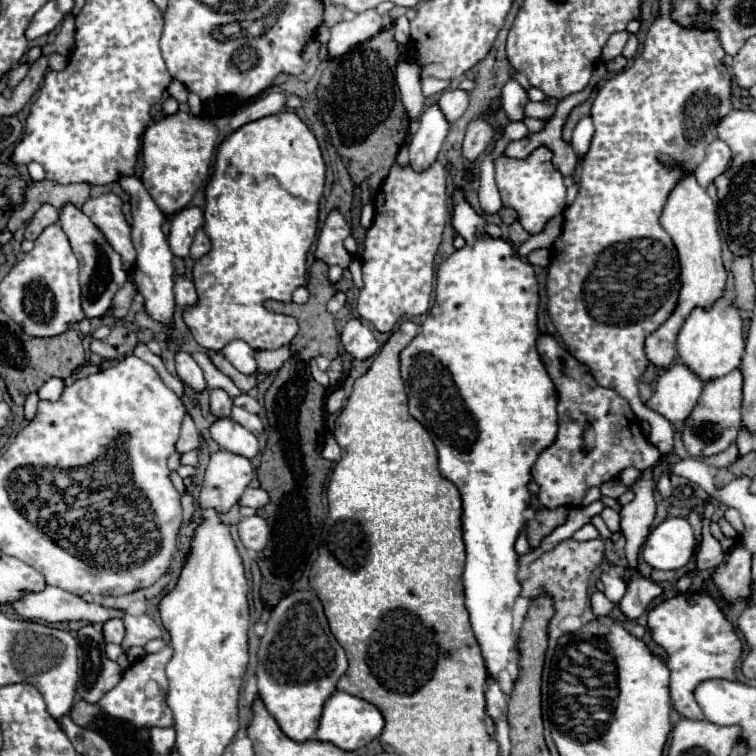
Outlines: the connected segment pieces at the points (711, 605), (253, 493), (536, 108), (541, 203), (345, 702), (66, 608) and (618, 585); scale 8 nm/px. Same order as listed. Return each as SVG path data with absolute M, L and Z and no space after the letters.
M709 591L681 593L665 599L649 611L649 629L653 641L665 649L665 665L671 671L671 703L681 717L703 721L705 715L695 701L695 689L707 679L735 681L735 667L741 657L741 639L733 623L725 617L719 603Z
M247 487L247 489L245 489L245 493L241 495L239 503L241 503L241 505L245 505L245 507L261 509L261 507L265 507L265 505L269 503L269 495L267 495L267 491L263 491L263 489Z
M547 99L543 103L531 103L531 109L525 111L527 117L533 117L533 119L545 119L545 117L551 117L555 113L555 107L557 107L557 99Z
M545 147L535 149L525 161L499 157L495 161L495 181L503 199L503 205L513 207L519 213L519 223L529 233L539 233L545 223L565 209L565 185L563 175L551 165L551 153Z
M335 691L325 701L321 723L319 723L319 729L317 729L317 739L319 741L329 741L343 751L357 751L357 749L369 745L373 739L377 739L381 735L383 727L385 727L385 719L375 705L371 705L369 701L359 699L355 695Z
M45 587L45 591L41 593L25 593L23 601L17 601L11 607L25 619L43 619L49 623L55 621L105 623L109 619L121 619L125 615L121 609L87 603L79 595L73 595L59 587Z
M603 573L601 581L603 581L603 585L605 585L605 595L607 595L607 599L617 605L617 603L621 601L621 597L625 595L625 589L627 589L625 581L623 581L621 577L611 577L609 573Z

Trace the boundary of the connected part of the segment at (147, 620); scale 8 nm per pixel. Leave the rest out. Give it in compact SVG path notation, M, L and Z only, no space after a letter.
M125 615L123 623L125 623L125 631L127 633L125 633L125 639L123 639L121 645L125 649L133 647L133 645L145 645L151 639L161 637L159 625L149 615L139 615L139 617Z

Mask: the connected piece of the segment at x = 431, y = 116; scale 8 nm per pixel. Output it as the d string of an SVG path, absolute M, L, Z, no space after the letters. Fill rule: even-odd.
M429 103L425 111L419 117L421 127L411 137L409 143L409 161L413 169L427 169L431 161L437 159L437 153L441 149L441 143L449 131L449 121L445 119L439 103Z

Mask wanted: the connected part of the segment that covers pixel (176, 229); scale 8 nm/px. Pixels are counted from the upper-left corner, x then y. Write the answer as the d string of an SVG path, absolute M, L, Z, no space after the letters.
M197 207L183 209L175 215L169 231L169 247L175 257L189 259L189 249L195 237L195 231L203 225L203 211Z

